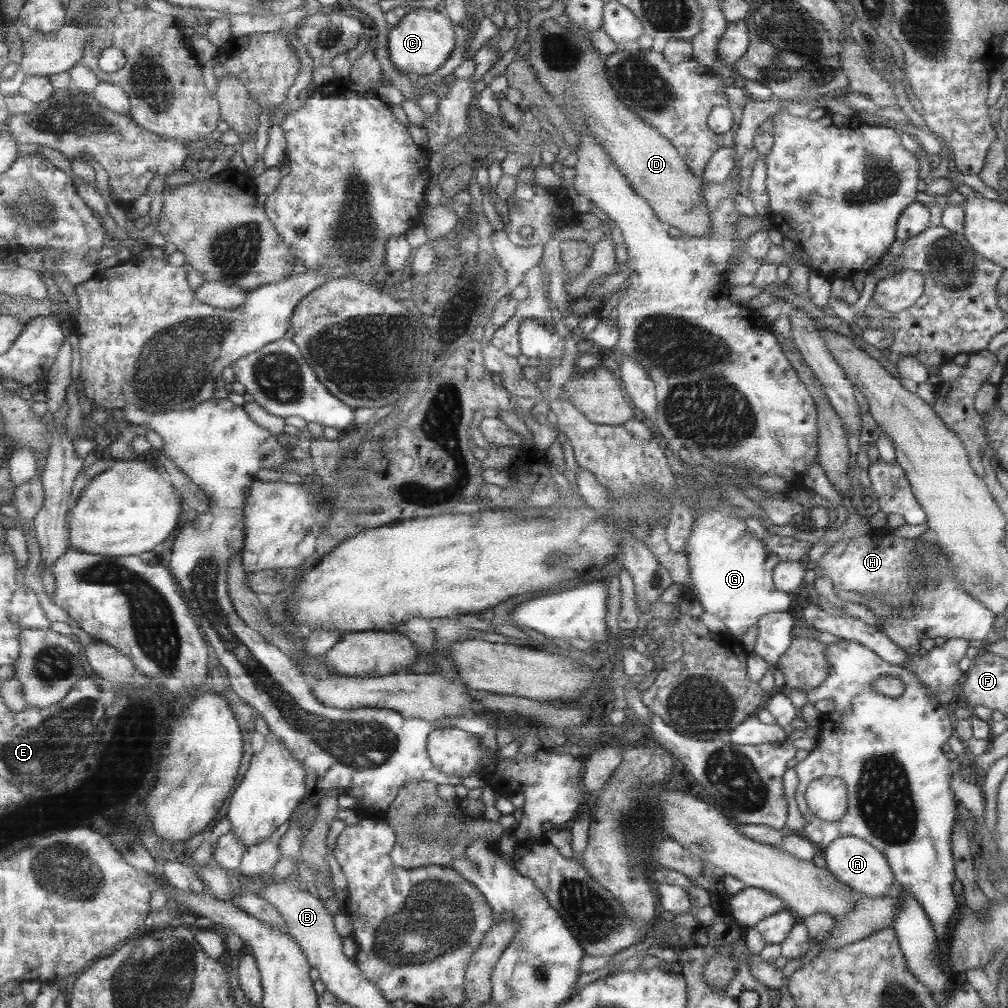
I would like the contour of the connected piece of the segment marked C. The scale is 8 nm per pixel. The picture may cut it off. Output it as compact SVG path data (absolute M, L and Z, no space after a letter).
M415 8L410 10L405 19L401 20L390 33L390 59L396 69L414 77L417 75L429 77L449 60L459 40L460 33L447 16L443 16L435 8Z

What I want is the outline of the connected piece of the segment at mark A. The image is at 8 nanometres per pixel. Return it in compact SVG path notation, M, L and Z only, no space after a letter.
M840 837L824 850L821 850L820 853L823 855L827 870L835 875L841 883L853 890L857 890L862 896L869 899L887 896L890 886L894 882L893 873L883 853L875 850L867 842L863 842L859 838Z

